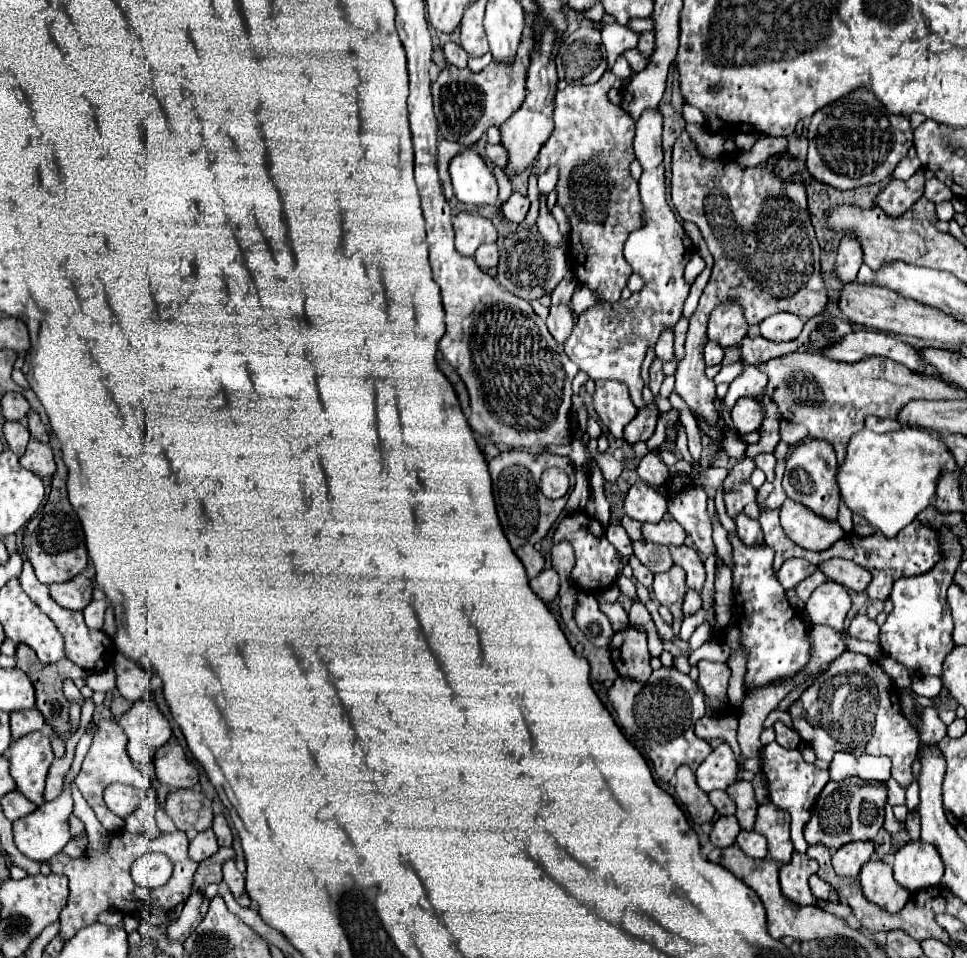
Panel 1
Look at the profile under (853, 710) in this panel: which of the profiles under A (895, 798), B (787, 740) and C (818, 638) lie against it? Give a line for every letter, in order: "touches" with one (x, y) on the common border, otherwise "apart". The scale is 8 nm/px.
A: touches (897, 782)
B: touches (799, 736)
C: touches (839, 656)

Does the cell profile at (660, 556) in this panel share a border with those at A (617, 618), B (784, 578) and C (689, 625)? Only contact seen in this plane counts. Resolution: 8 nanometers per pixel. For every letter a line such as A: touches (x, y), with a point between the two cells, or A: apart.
A: apart
B: apart
C: apart

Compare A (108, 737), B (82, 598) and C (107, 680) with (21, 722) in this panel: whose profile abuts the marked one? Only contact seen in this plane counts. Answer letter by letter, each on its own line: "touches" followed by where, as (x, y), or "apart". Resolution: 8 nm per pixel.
A: apart
B: apart
C: apart

